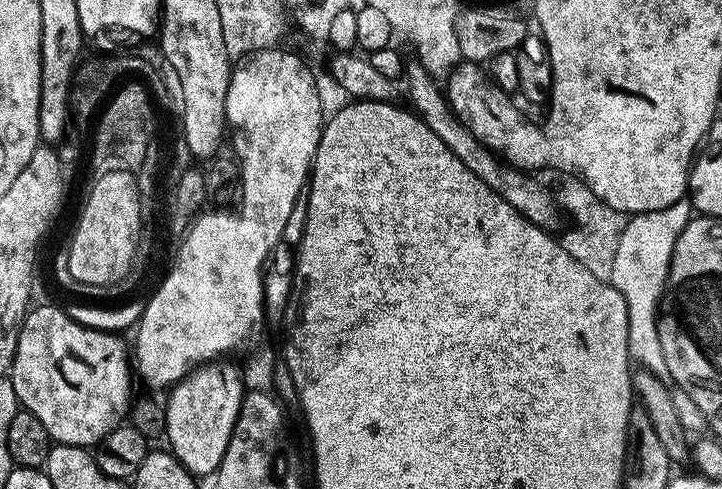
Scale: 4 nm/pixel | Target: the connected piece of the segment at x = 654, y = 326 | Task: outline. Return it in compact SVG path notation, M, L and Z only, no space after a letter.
M685 198L662 210L637 212L628 221L621 234L618 250L614 256L614 270L611 283L622 294L628 311L628 354L639 367L645 368L664 385L671 385L670 370L666 370L666 358L662 355L662 342L658 342L658 322L656 314L664 283L668 277L668 267L672 264L674 246L694 219L691 199Z

